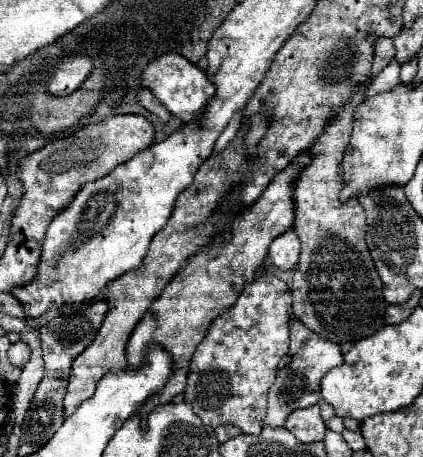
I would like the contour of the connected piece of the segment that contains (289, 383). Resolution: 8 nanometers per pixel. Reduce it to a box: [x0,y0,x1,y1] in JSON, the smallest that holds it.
[263,315,343,427]

